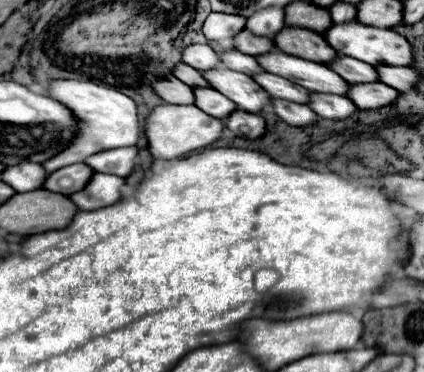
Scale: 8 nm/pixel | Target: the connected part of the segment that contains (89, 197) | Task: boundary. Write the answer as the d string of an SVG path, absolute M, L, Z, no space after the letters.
M96 172L94 178L90 178L90 182L86 184L86 190L72 194L68 198L74 204L78 204L78 210L98 210L120 200L122 184L124 184L124 178Z

